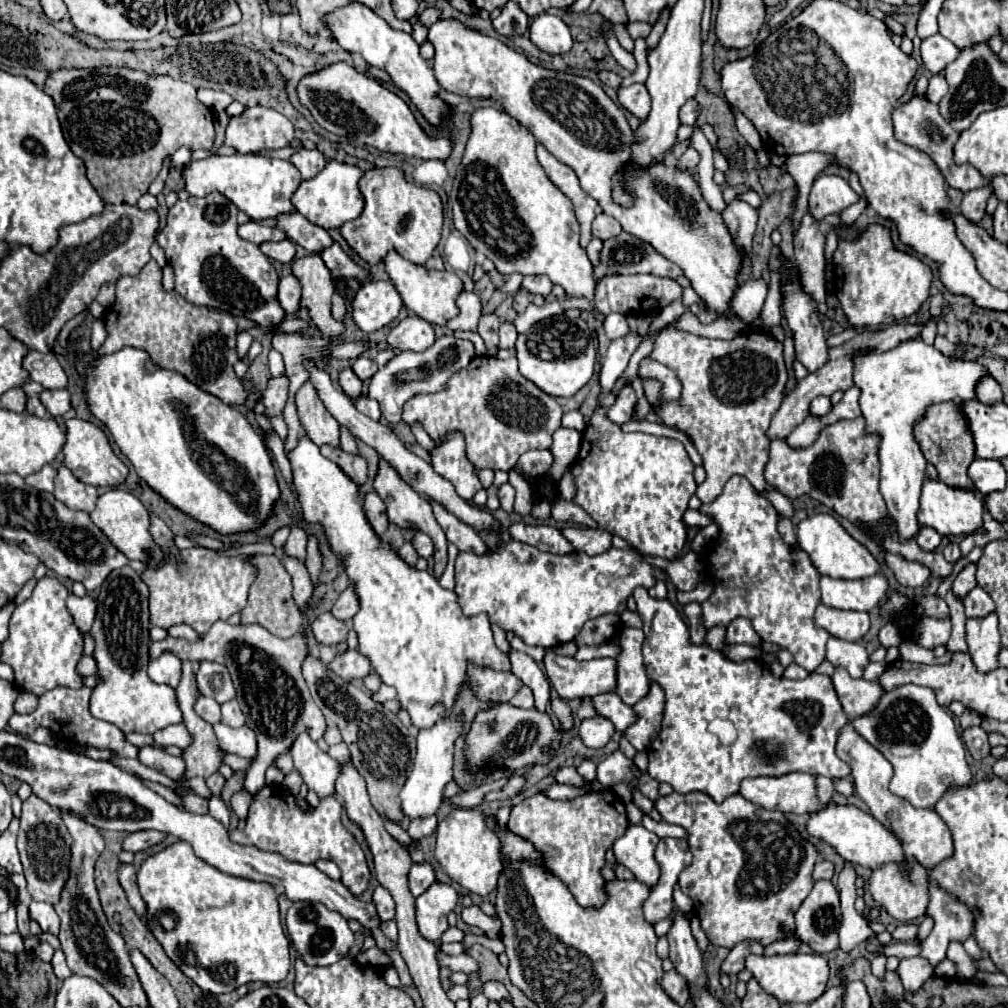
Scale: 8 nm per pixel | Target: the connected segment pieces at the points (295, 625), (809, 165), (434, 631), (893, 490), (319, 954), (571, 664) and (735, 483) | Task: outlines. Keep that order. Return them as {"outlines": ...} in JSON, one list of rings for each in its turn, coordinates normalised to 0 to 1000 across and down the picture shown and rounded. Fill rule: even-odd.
{"outlines":[[[[269,550],[269,552],[249,552],[247,560],[255,563],[255,573],[247,583],[247,597],[239,607],[239,619],[259,619],[273,631],[293,631],[293,629],[303,629],[301,621],[301,611],[295,605],[291,593],[289,593],[289,571],[281,563],[281,560]]],[[[803,151],[803,153],[791,153],[791,155],[781,155],[779,159],[783,173],[787,175],[791,187],[793,187],[793,198],[789,204],[789,210],[785,214],[787,220],[787,232],[793,226],[799,210],[801,210],[801,194],[805,188],[807,179],[822,165],[828,163],[828,155],[824,153],[811,153],[811,151]]],[[[297,431],[297,438],[289,448],[285,448],[285,454],[289,458],[291,482],[303,518],[318,520],[328,546],[340,558],[340,563],[350,577],[352,589],[356,593],[356,607],[348,615],[348,621],[356,633],[356,647],[368,655],[372,669],[376,669],[382,679],[394,683],[394,694],[406,706],[410,720],[426,722],[430,720],[430,716],[434,716],[434,712],[439,712],[439,708],[451,698],[457,681],[463,679],[463,659],[485,661],[489,665],[507,665],[503,649],[497,647],[489,637],[485,613],[481,609],[461,613],[457,609],[457,603],[453,601],[453,591],[449,589],[449,585],[438,583],[434,573],[424,565],[406,562],[394,552],[388,540],[380,538],[372,530],[360,508],[360,500],[356,498],[356,482],[330,456],[322,454],[305,431]]],[[[914,335],[898,337],[890,345],[876,351],[862,349],[860,353],[850,355],[846,375],[848,383],[854,385],[852,401],[856,415],[860,417],[860,427],[874,433],[874,490],[880,498],[882,512],[890,520],[894,538],[908,534],[914,526],[910,506],[920,458],[906,435],[906,421],[914,417],[914,411],[922,401],[945,395],[965,397],[967,385],[975,373],[981,373],[981,367],[975,361],[938,353],[930,345],[920,343]]],[[[291,895],[283,911],[283,921],[291,938],[295,940],[295,948],[305,958],[328,958],[336,954],[346,946],[352,933],[352,927],[348,925],[344,913],[334,905],[324,903],[318,895]]],[[[543,643],[539,659],[541,659],[541,667],[543,667],[547,681],[561,694],[610,687],[610,681],[612,681],[612,657],[610,657],[610,653],[590,653],[584,657],[572,657],[570,653],[555,651],[551,647],[551,643]]],[[[727,472],[713,494],[709,494],[705,500],[697,500],[693,504],[697,510],[703,510],[707,518],[713,522],[715,530],[709,536],[709,546],[703,554],[703,562],[709,567],[709,587],[697,597],[697,619],[699,623],[705,621],[721,621],[727,613],[741,613],[751,629],[759,637],[767,637],[773,643],[779,643],[787,649],[789,657],[797,661],[801,667],[809,667],[811,661],[818,655],[818,639],[822,635],[822,627],[809,623],[807,607],[809,601],[814,597],[813,589],[813,569],[807,565],[807,560],[803,558],[801,550],[795,550],[795,546],[785,548],[783,542],[777,540],[773,528],[771,528],[771,506],[761,494],[755,494],[747,482],[743,482],[741,474]]]]}

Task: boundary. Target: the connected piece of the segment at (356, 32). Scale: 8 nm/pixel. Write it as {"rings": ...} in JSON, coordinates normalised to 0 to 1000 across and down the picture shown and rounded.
{"rings":[[[346,2],[344,6],[322,14],[318,22],[324,24],[324,28],[328,30],[328,36],[336,42],[340,50],[348,54],[356,54],[366,65],[380,67],[388,75],[392,85],[398,87],[410,99],[410,103],[422,113],[422,117],[430,125],[439,123],[439,113],[443,113],[445,105],[434,95],[438,85],[434,83],[430,69],[426,69],[422,60],[418,58],[416,44],[410,40],[408,34],[388,28],[380,18],[376,18],[374,14],[370,14],[370,10],[366,10],[356,2]]]}

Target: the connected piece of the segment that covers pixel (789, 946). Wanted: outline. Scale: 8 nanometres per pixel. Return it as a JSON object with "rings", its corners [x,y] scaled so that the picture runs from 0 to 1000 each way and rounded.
{"rings":[[[791,929],[787,931],[781,931],[781,933],[773,933],[773,935],[767,935],[763,938],[759,938],[757,942],[757,948],[767,948],[767,946],[787,946],[791,944],[795,938],[795,933]]]}

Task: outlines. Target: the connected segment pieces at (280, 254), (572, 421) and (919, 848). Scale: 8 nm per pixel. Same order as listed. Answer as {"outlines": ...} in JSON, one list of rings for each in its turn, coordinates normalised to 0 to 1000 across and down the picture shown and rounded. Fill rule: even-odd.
{"outlines":[[[[279,238],[279,240],[261,240],[259,250],[263,254],[267,254],[269,258],[277,258],[277,260],[289,260],[293,254],[293,242],[289,238]]],[[[566,407],[566,409],[559,411],[559,423],[561,425],[568,425],[572,429],[578,429],[582,419],[580,419],[580,415],[578,415],[578,411],[574,407]]],[[[844,714],[832,724],[828,744],[830,744],[830,750],[844,760],[848,784],[854,790],[854,794],[862,800],[862,806],[892,831],[892,835],[896,837],[896,845],[902,851],[908,851],[916,861],[926,863],[932,855],[936,855],[945,847],[945,833],[939,817],[932,812],[928,804],[910,804],[908,800],[902,800],[902,796],[898,796],[896,792],[882,786],[886,760],[882,760],[880,752],[846,722]]]]}

